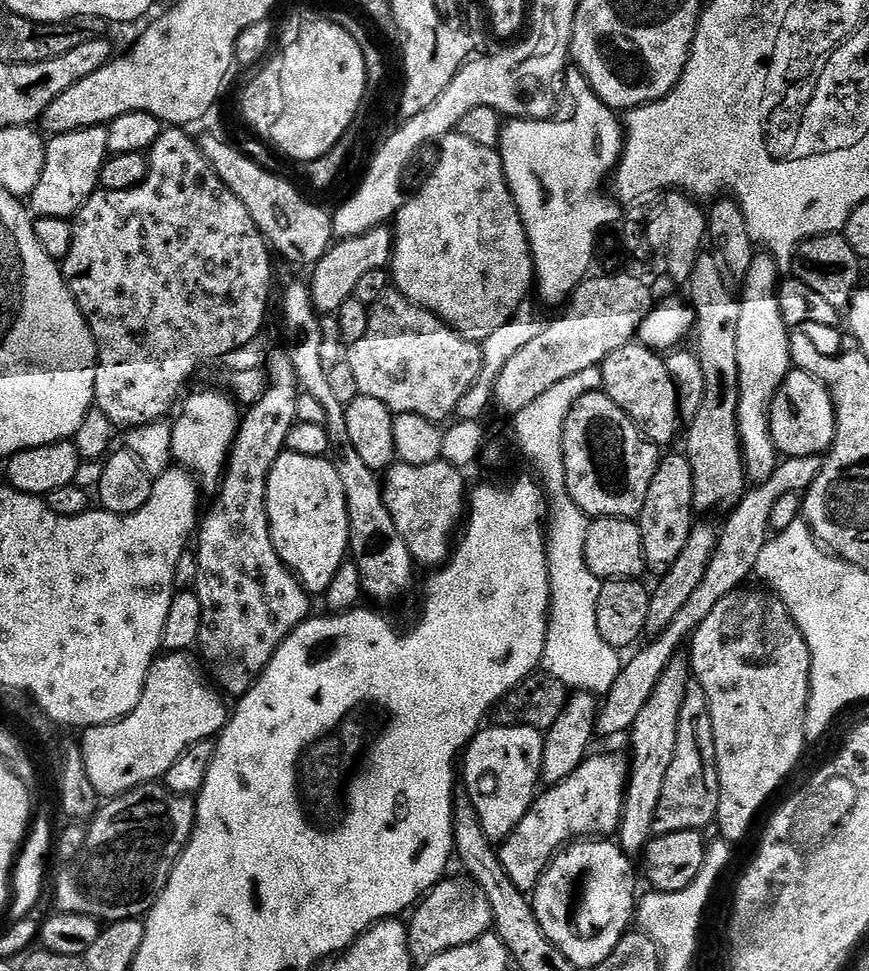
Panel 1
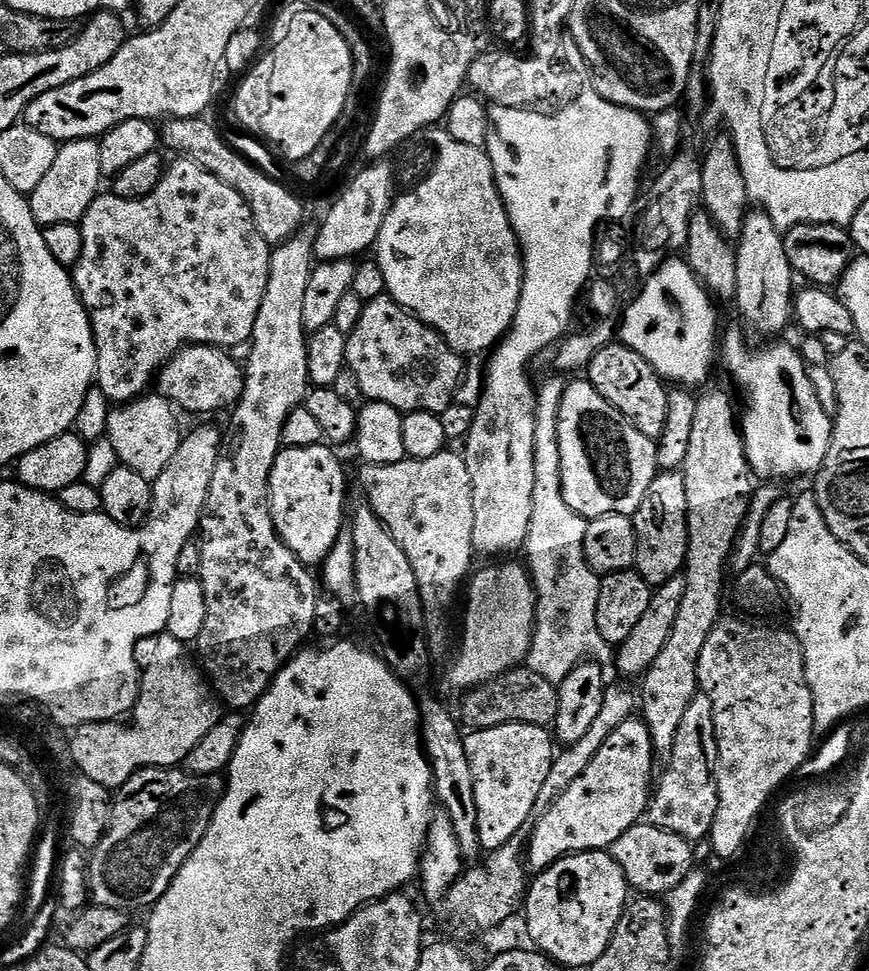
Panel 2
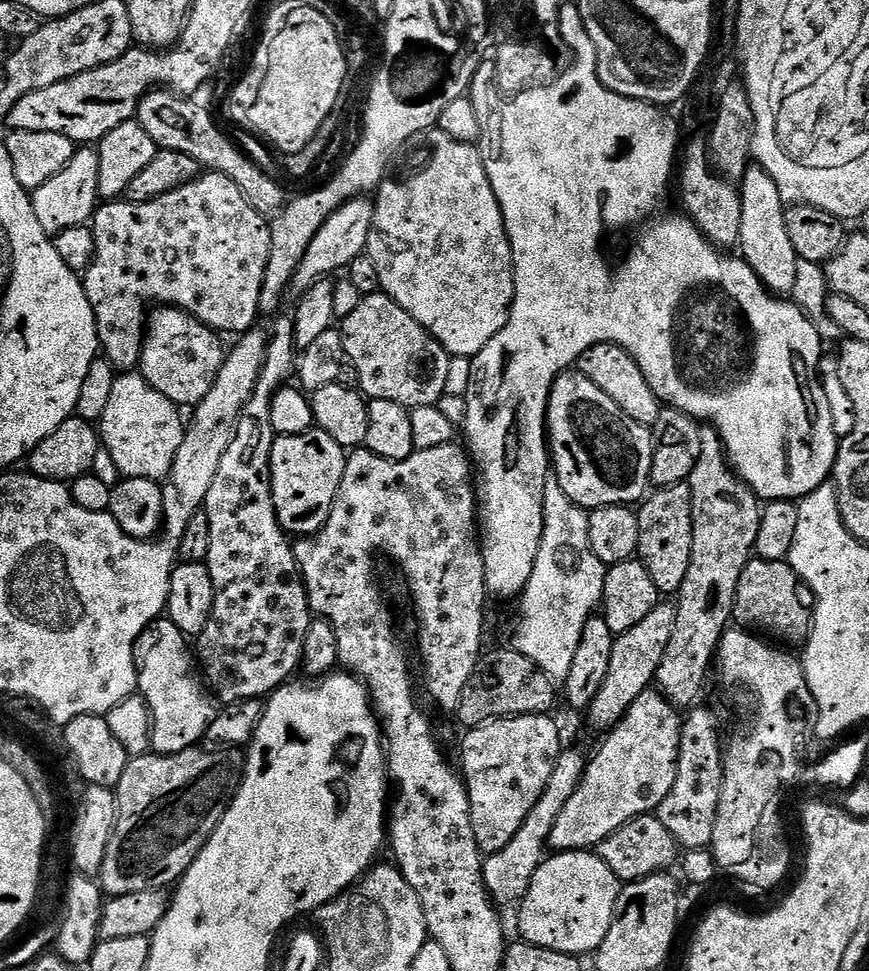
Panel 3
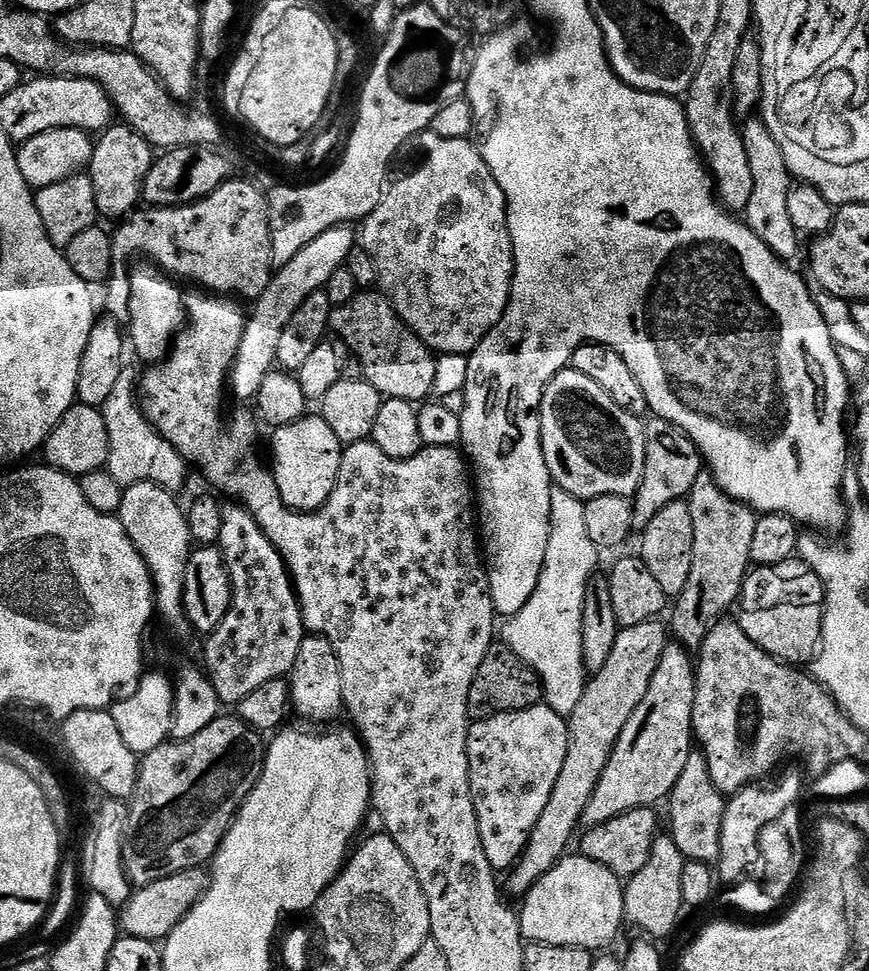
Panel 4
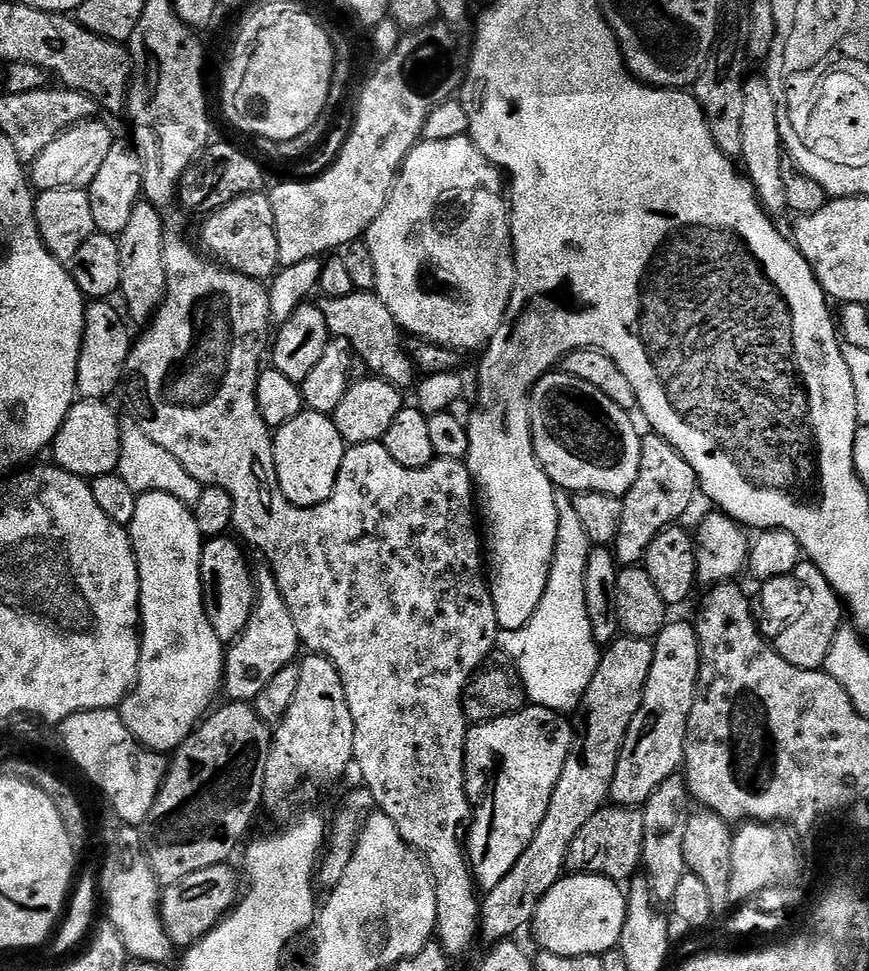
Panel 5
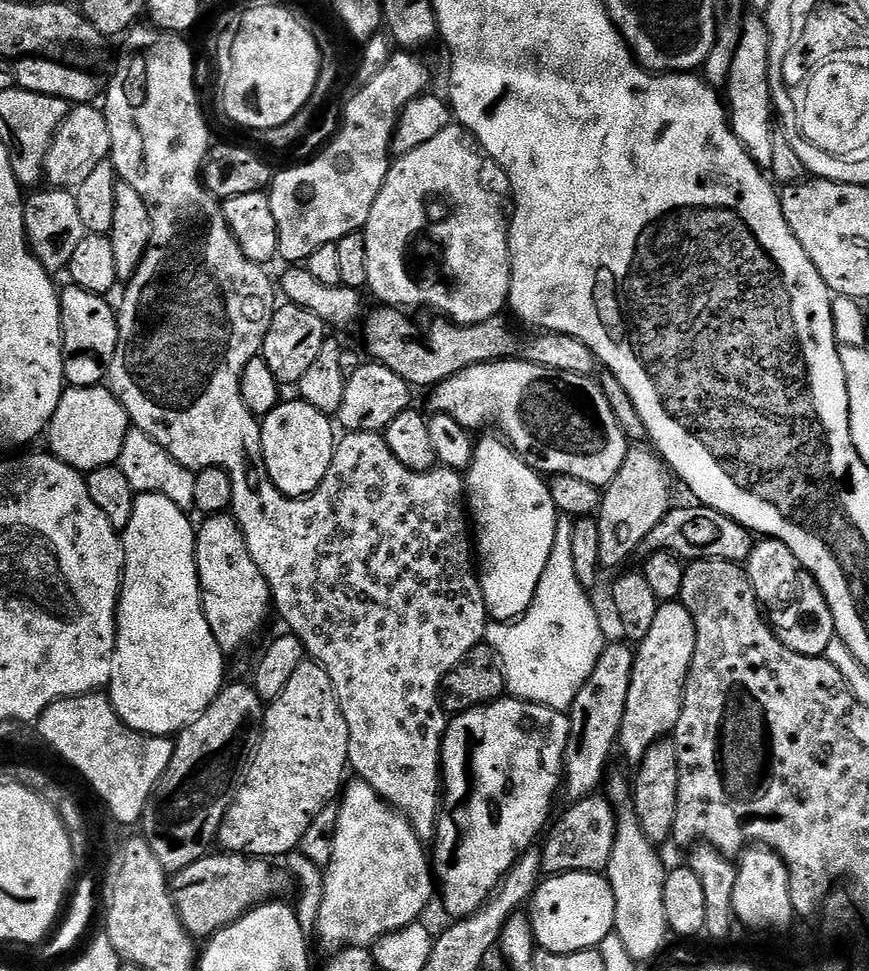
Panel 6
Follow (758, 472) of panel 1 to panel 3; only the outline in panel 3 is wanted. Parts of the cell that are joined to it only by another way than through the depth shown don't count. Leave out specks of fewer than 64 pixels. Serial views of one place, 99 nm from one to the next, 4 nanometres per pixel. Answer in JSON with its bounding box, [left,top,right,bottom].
[738,166,798,298]

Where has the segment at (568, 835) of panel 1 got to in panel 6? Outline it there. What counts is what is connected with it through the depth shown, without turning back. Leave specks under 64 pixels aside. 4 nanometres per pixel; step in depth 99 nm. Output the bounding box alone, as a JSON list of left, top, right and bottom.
[618,602,696,766]

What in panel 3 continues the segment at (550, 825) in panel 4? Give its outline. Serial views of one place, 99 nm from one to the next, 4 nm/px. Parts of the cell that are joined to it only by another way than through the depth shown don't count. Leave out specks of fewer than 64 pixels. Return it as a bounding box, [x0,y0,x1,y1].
[586,602,675,734]

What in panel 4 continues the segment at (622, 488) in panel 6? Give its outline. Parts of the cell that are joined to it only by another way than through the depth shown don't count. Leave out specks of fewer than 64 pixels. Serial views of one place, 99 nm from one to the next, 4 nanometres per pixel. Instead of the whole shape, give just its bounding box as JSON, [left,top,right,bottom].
[632,418,702,526]

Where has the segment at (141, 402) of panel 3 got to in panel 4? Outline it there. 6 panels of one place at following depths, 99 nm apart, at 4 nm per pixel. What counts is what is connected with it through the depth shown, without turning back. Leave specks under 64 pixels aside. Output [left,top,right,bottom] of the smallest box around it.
[103,365,190,490]

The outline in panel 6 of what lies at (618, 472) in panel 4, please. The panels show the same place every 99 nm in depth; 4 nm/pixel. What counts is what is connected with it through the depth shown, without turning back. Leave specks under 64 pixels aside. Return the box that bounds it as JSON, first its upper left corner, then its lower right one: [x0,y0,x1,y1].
[431,358,630,486]

